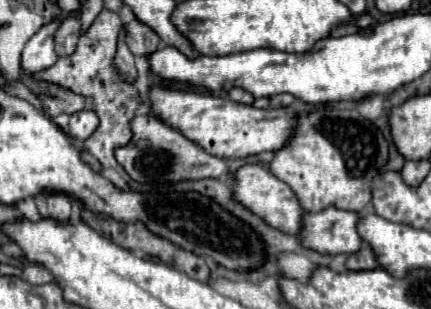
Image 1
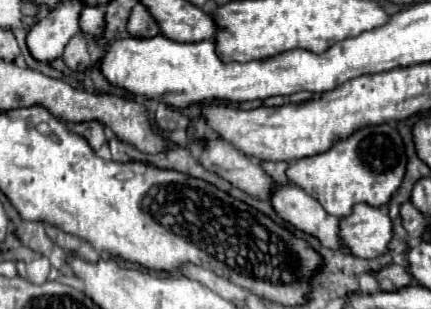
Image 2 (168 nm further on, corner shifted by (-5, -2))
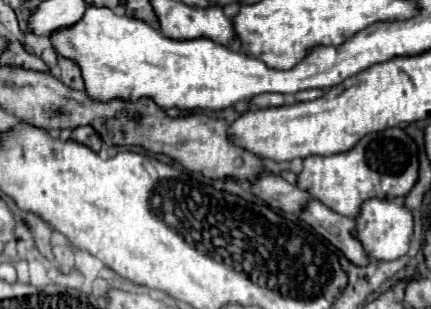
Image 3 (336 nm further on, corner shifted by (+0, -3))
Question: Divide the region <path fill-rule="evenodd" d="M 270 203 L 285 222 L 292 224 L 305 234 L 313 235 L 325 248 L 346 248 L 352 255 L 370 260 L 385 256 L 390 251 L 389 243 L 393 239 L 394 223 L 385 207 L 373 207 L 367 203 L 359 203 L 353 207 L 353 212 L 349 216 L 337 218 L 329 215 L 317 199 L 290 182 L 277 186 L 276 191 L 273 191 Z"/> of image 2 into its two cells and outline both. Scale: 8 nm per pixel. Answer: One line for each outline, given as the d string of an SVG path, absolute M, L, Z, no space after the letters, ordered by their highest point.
M290 182L277 186L270 203L285 222L305 234L313 235L323 247L344 248L339 236L340 218L329 215L321 203L305 193L301 187Z
M359 203L349 216L340 218L339 236L352 255L371 260L389 253L393 226L385 207Z

